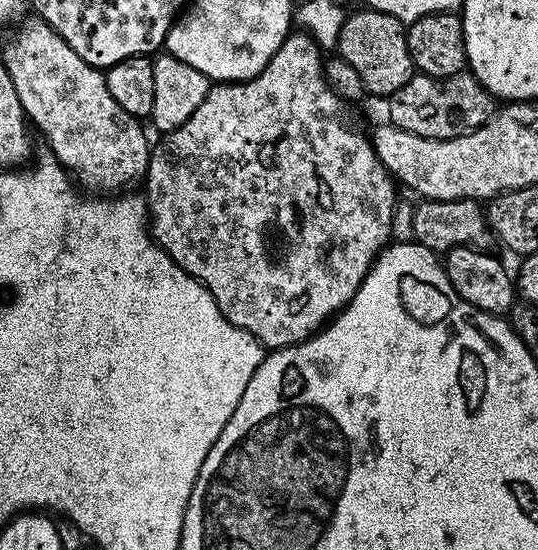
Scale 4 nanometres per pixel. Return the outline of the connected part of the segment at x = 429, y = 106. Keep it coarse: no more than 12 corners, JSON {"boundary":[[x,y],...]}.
{"boundary":[[470,71],[416,72],[388,105],[390,124],[460,137],[497,112]]}

